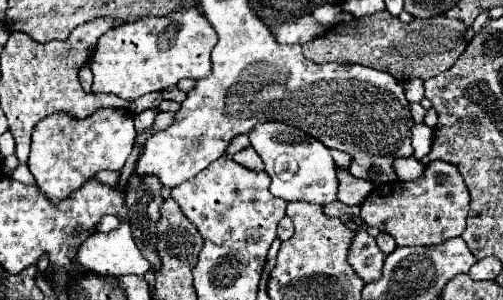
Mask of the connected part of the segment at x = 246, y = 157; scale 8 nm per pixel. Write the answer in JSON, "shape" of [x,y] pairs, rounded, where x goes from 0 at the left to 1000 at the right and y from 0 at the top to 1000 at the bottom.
{"shape":[[[501,490],[461,517],[461,530],[473,543],[473,550],[485,550],[489,563],[501,563],[501,570],[521,570],[525,563],[525,543],[517,543],[517,523],[509,517],[509,503],[501,503]]]}

